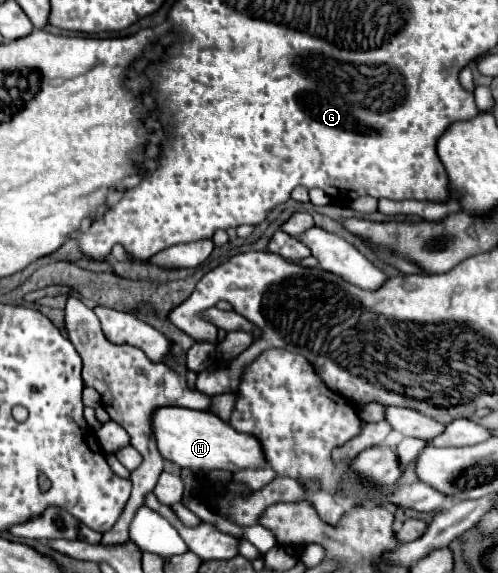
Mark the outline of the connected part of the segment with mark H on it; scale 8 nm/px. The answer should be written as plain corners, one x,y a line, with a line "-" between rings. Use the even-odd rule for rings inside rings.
178,406
160,408
154,414
154,434
158,440
158,450
162,452
164,460
178,464
180,468
190,468
196,474
208,474
212,470
228,470
234,474
238,470
266,466
266,456
256,436
236,432
228,422
224,422
214,412

